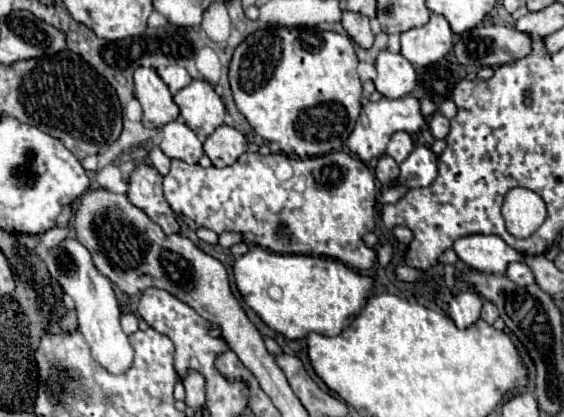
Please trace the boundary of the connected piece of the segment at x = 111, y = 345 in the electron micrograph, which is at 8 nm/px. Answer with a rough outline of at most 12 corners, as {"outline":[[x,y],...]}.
{"outline":[[75,238],[43,254],[75,300],[95,362],[123,374],[133,346],[111,282]]}

